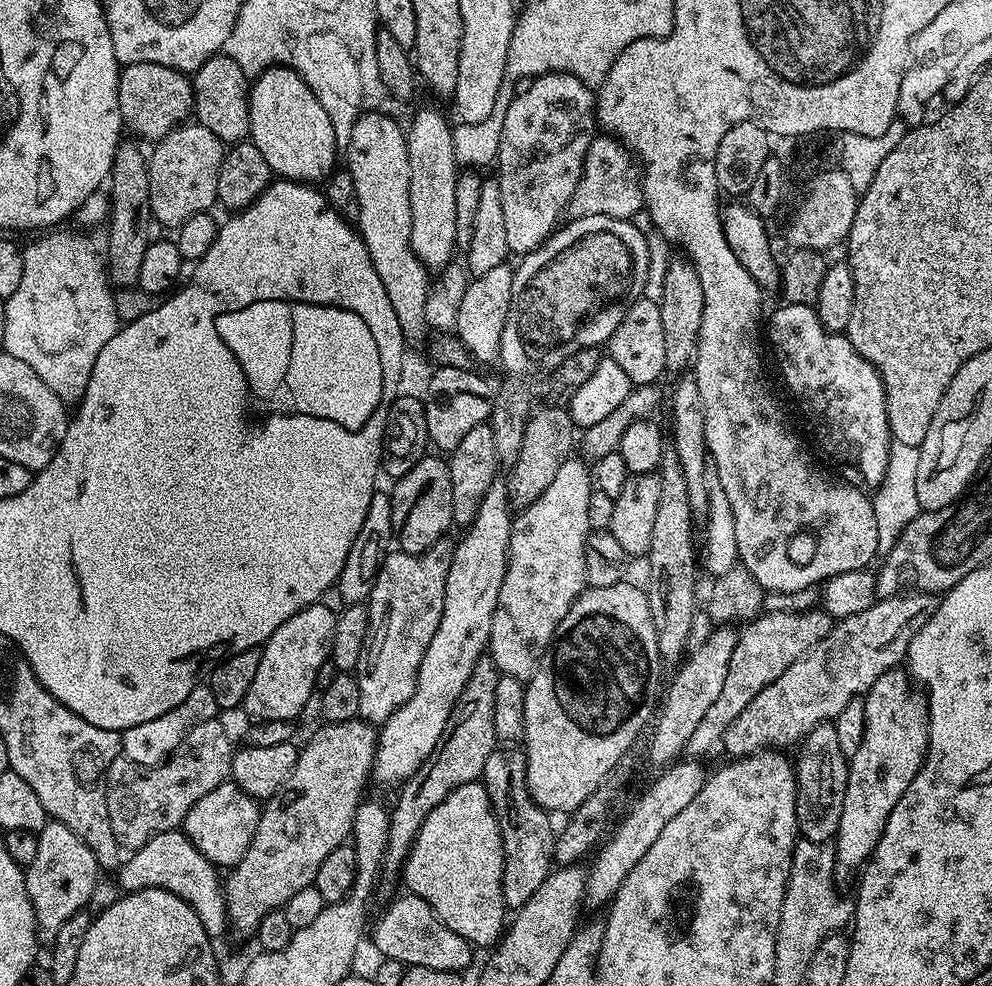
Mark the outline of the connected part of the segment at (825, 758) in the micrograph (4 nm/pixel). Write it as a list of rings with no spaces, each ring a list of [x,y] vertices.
[[[835,723],[814,726],[814,730],[810,730],[800,741],[798,751],[800,753],[794,756],[796,827],[803,839],[826,844],[836,835],[848,781],[848,760],[842,754],[842,746],[838,746]]]

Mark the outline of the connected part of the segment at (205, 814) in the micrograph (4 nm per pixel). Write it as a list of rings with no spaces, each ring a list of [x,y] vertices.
[[[225,782],[214,786],[210,794],[194,802],[186,814],[182,831],[217,869],[231,870],[246,854],[254,838],[254,830],[258,830],[261,811],[261,805],[250,794],[246,794],[246,790],[242,790],[235,782]]]

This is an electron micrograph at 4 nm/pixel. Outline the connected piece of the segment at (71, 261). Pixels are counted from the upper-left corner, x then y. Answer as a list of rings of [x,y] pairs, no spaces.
[[[64,230],[55,231],[58,233],[54,236],[48,236],[52,234],[41,235],[44,236],[41,240],[36,240],[32,245],[24,248],[22,286],[18,286],[18,290],[14,290],[14,294],[3,305],[6,310],[6,338],[2,341],[2,348],[7,355],[26,362],[26,366],[30,366],[30,370],[34,370],[34,374],[38,374],[38,378],[42,378],[42,382],[46,382],[46,386],[50,386],[50,390],[54,390],[54,394],[58,394],[58,398],[63,400],[65,405],[75,406],[86,394],[86,386],[90,386],[90,374],[94,370],[94,361],[98,359],[98,350],[102,350],[102,346],[106,346],[106,342],[114,338],[114,334],[122,326],[122,321],[116,312],[114,292],[110,287],[105,257],[101,253],[100,256],[96,253],[95,246],[86,237],[67,236],[66,233],[60,231]]]

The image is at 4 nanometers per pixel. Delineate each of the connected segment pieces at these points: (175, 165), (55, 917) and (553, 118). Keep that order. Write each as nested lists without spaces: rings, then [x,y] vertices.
[[[184,122],[155,141],[153,148],[156,149],[148,156],[152,219],[157,225],[165,224],[169,230],[175,230],[186,218],[207,212],[213,207],[211,204],[217,203],[218,170],[222,170],[226,145],[206,126]]]
[[[49,819],[38,834],[38,855],[24,874],[37,929],[43,935],[45,932],[45,937],[55,936],[58,930],[62,930],[62,922],[66,922],[66,918],[74,918],[74,914],[87,909],[97,879],[98,865],[90,846],[86,846],[70,826],[62,826],[62,822]]]
[[[548,72],[544,76],[535,77],[529,84],[532,85],[525,92],[520,92],[512,101],[507,101],[504,110],[504,121],[502,122],[502,134],[500,135],[500,149],[496,155],[496,163],[494,165],[494,171],[497,172],[495,172],[495,175],[499,179],[500,189],[502,190],[502,215],[504,216],[506,225],[506,246],[508,247],[509,253],[512,254],[516,254],[516,252],[527,254],[534,251],[539,244],[543,244],[556,231],[558,225],[561,223],[560,215],[562,217],[565,215],[570,198],[582,178],[586,150],[590,150],[590,142],[598,132],[596,98],[593,89],[589,88],[587,84],[583,84],[573,72]]]

